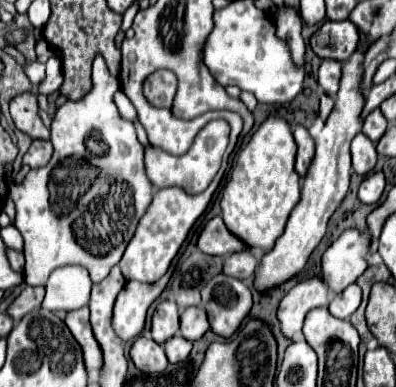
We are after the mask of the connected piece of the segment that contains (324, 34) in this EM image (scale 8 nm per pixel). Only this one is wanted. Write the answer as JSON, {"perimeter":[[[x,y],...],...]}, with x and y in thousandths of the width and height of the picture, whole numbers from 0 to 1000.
{"perimeter":[[[821,54],[785,96],[785,127],[811,152],[876,158],[907,116],[907,80],[886,54]]]}

